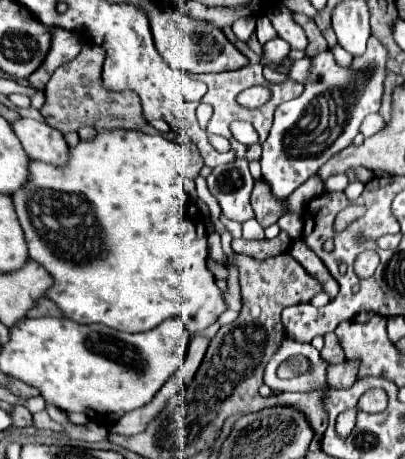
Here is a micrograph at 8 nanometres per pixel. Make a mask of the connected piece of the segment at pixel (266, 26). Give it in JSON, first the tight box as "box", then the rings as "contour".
{"box":[256,16,278,45],"contour":[[[258,16],[258,18],[256,18],[256,36],[257,39],[260,40],[261,45],[264,45],[266,40],[272,40],[272,38],[278,36],[268,16]]]}

